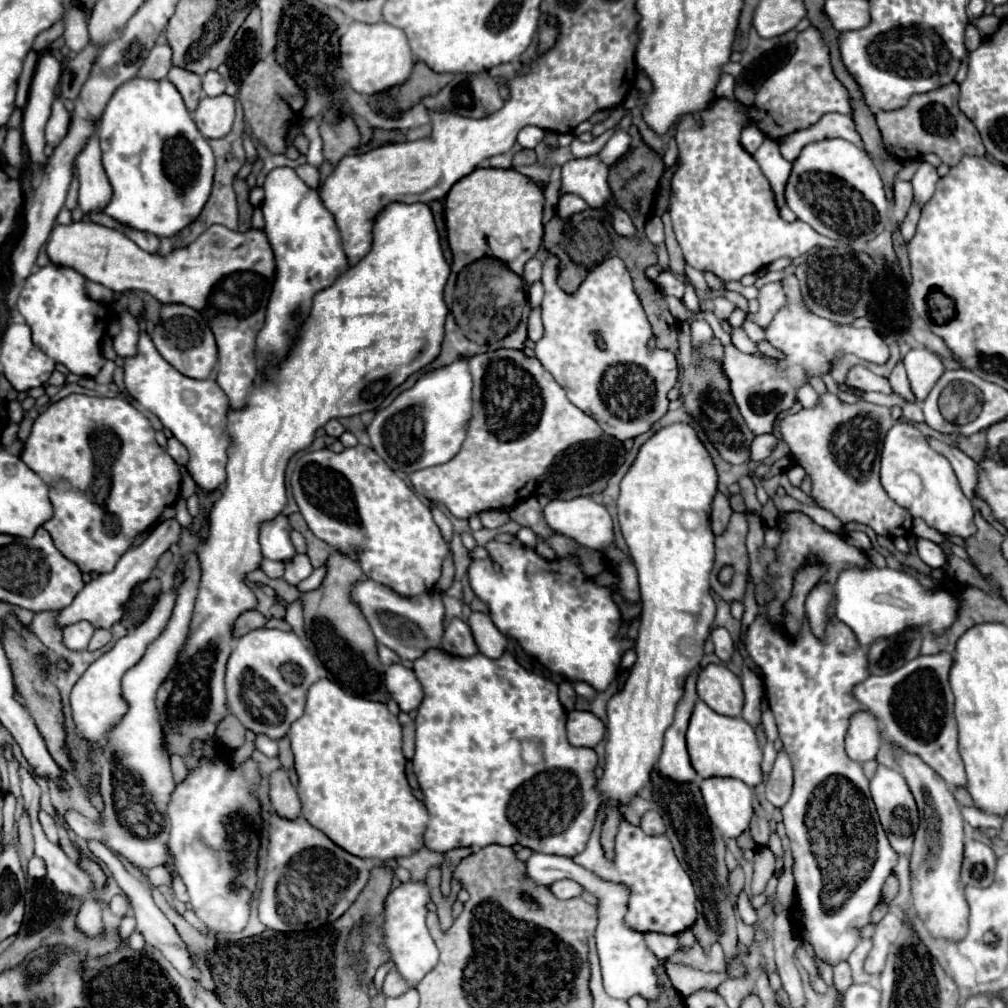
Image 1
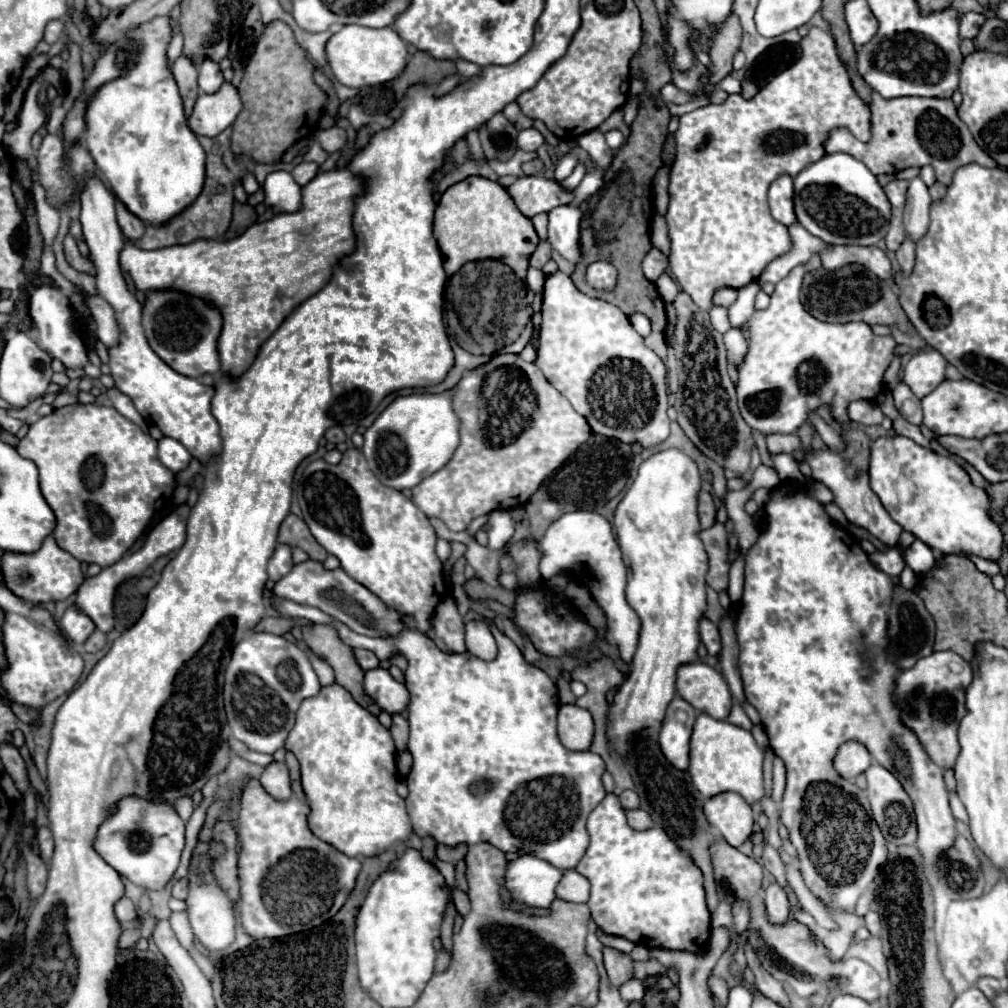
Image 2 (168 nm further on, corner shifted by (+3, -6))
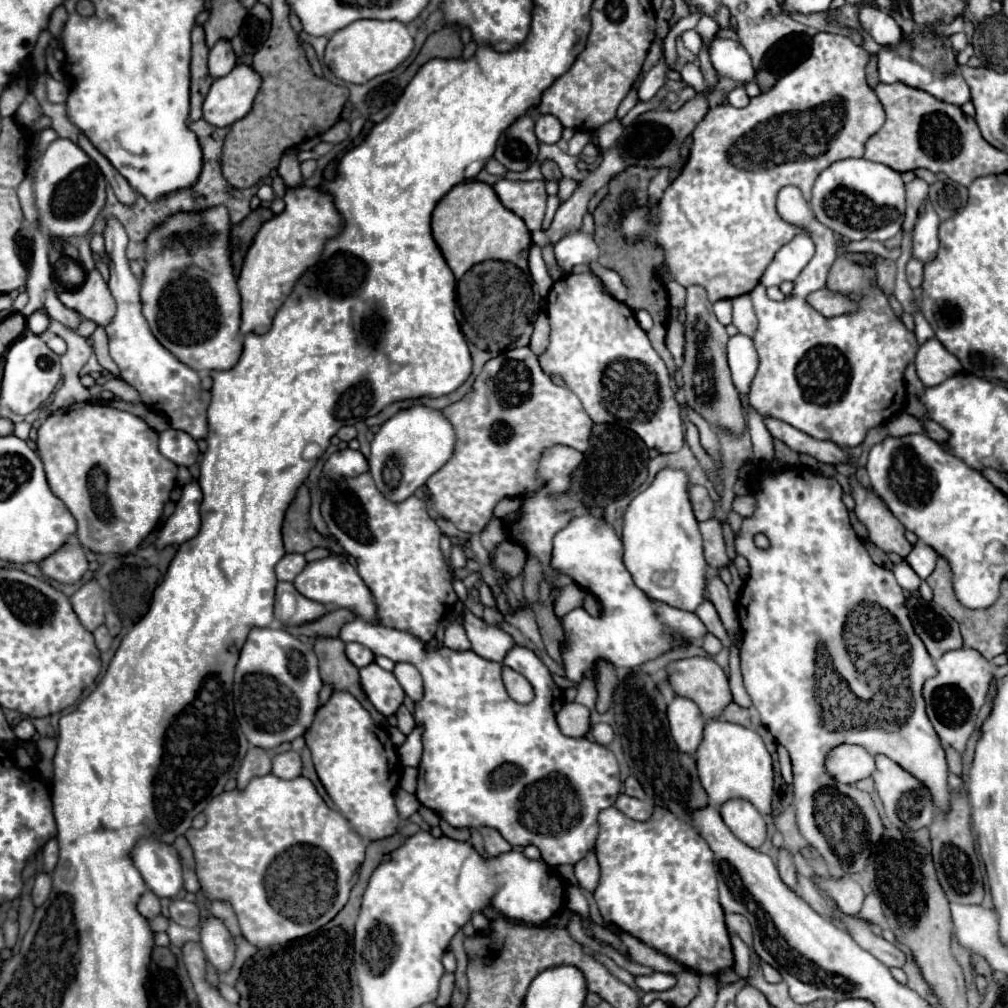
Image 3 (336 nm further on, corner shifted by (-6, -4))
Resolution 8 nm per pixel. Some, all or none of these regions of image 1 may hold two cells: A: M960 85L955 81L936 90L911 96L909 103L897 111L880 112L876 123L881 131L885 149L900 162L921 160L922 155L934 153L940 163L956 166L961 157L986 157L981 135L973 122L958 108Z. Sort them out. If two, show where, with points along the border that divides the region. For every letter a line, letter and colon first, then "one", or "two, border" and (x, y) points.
A: one

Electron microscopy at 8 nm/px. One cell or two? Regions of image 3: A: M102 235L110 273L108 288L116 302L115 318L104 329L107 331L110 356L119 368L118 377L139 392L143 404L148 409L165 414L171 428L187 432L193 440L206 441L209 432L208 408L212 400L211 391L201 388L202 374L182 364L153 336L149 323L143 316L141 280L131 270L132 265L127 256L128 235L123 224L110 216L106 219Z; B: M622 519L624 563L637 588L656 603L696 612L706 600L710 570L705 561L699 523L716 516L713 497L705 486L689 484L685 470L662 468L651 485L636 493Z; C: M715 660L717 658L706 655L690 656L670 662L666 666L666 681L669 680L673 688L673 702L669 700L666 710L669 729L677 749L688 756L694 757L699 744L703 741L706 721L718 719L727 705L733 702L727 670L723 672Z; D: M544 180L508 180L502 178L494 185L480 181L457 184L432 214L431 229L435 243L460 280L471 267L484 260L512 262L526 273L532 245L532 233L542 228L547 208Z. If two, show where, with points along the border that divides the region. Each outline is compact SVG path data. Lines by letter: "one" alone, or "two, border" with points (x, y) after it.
A: one
B: two, border (690, 486), (688, 496), (691, 511), (699, 522)
C: two, border (673, 695), (678, 694), (688, 697), (698, 707), (706, 720)
D: two, border (493, 185), (494, 192), (500, 201), (511, 209), (532, 232)

